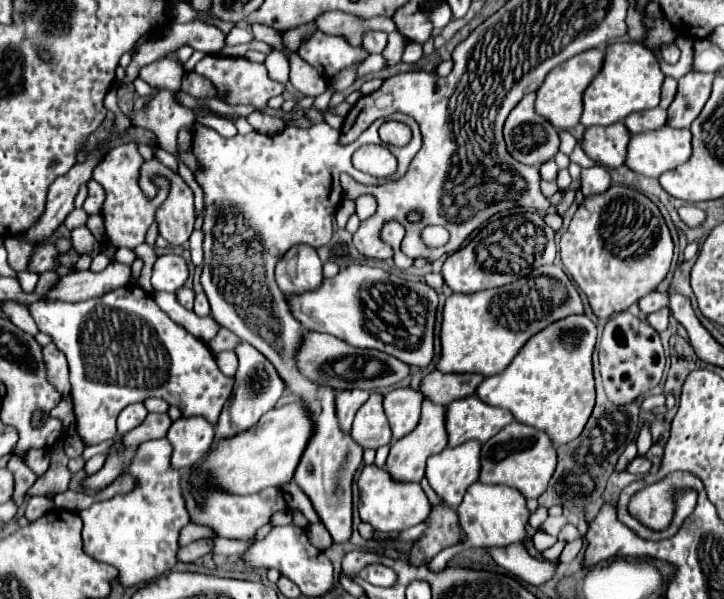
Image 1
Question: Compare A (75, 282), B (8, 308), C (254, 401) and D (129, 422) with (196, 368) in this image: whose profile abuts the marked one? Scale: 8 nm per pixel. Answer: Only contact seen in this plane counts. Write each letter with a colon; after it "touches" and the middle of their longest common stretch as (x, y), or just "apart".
A: touches (91, 297)
B: touches (33, 318)
C: touches (226, 401)
D: touches (121, 411)

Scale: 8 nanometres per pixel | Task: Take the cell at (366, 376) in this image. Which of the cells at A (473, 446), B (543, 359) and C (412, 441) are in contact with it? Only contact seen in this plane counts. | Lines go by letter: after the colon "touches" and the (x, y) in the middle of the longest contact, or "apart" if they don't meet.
A: apart
B: apart
C: apart

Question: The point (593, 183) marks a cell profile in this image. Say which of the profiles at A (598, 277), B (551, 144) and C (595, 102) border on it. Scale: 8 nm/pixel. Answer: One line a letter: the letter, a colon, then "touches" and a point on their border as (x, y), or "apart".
A: touches (601, 192)
B: apart
C: apart

